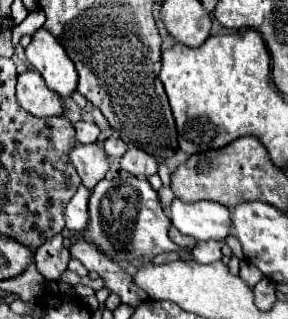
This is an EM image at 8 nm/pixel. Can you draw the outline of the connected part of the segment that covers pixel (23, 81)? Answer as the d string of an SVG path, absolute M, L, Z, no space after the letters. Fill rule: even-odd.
M28 70L18 76L16 98L18 104L36 118L62 116L66 112L64 100L46 86L44 78L36 70Z

